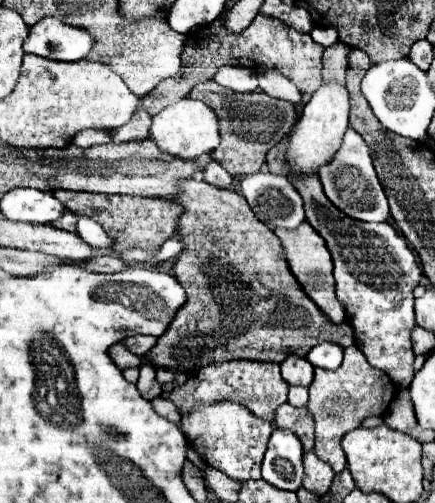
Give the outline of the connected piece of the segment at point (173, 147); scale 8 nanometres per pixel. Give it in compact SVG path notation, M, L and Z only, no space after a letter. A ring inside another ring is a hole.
M184 98L178 104L168 106L160 114L154 116L152 126L150 126L150 138L156 140L162 152L170 152L172 156L180 156L180 158L196 158L200 154L212 152L220 144L218 126L220 126L218 116L210 106L206 106L202 100Z

